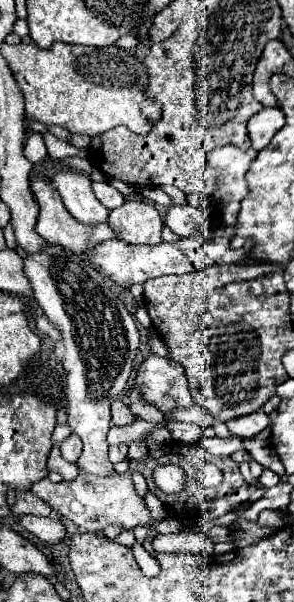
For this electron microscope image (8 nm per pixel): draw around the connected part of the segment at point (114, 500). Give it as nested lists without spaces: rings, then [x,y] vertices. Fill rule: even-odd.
[[[111,474],[111,476],[77,476],[73,482],[53,484],[49,478],[43,478],[31,486],[31,492],[45,500],[53,510],[63,514],[67,520],[75,522],[83,532],[103,532],[111,524],[119,524],[123,530],[133,530],[135,526],[147,526],[151,522],[151,512],[143,498],[137,494],[131,476]]]

